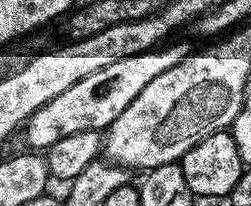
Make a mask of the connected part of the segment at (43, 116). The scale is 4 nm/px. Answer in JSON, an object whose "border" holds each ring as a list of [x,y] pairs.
{"border":[[[173,43],[145,51],[136,57],[124,57],[121,61],[115,61],[113,65],[107,65],[97,73],[76,81],[76,85],[64,89],[60,97],[52,97],[48,105],[40,105],[40,109],[36,109],[36,113],[32,113],[32,117],[24,124],[26,143],[30,146],[27,148],[51,147],[56,145],[56,141],[60,141],[60,137],[68,137],[71,133],[105,132],[112,125],[112,121],[116,121],[116,117],[120,117],[120,113],[124,113],[124,109],[128,109],[128,105],[136,101],[148,81],[153,81],[155,77],[160,77],[160,73],[172,69],[172,65],[180,65],[180,61],[184,61],[188,47],[182,43]]]}

